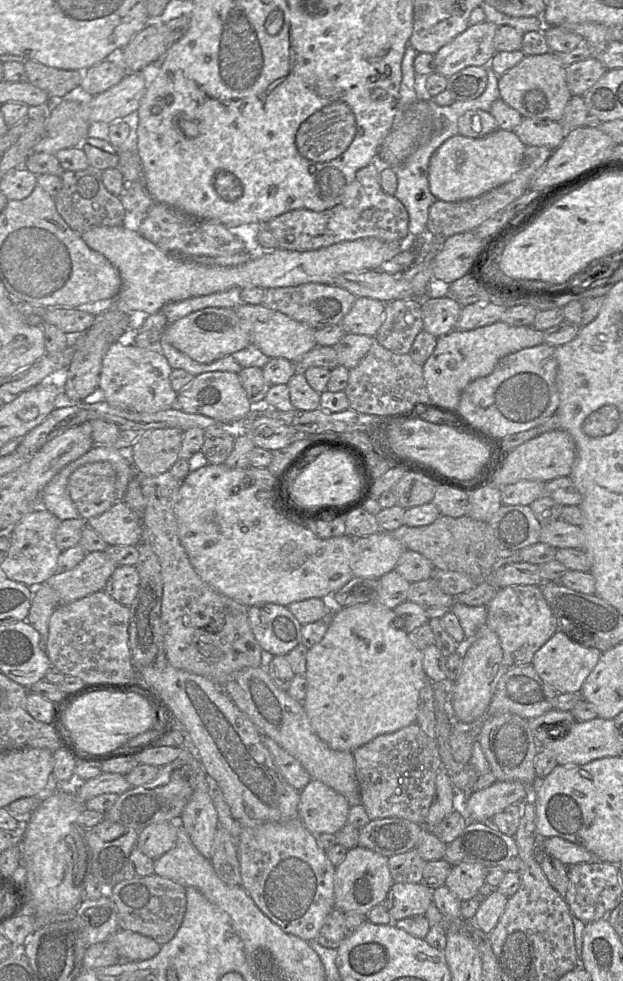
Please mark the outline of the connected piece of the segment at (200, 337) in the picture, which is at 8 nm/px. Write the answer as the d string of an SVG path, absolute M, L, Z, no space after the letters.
M207 307L168 324L163 332L173 347L199 363L212 363L226 355L242 350L251 344L249 324L242 321L234 308Z

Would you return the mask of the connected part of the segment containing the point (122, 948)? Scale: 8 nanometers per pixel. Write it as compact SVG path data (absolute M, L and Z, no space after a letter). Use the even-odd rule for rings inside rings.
M123 929L116 931L107 941L115 947L121 961L147 960L161 950L161 945L154 939Z

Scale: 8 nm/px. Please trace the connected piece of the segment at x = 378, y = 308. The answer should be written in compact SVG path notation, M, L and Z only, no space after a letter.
M357 297L341 325L347 333L376 336L382 325L385 303L368 297Z

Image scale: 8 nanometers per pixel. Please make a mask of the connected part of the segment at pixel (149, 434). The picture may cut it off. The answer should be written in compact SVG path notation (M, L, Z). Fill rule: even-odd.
M178 428L142 431L128 451L135 471L141 476L157 476L169 471L179 459L183 434Z

